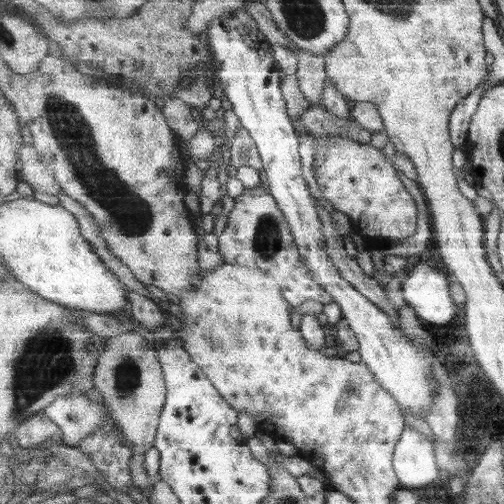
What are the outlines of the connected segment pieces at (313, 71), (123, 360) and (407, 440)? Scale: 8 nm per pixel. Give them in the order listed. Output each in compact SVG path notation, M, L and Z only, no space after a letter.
M299 50L297 53L297 78L306 99L313 104L322 104L325 101L324 88L329 74L326 70L325 56L312 54L309 51Z
M144 332L121 333L109 338L106 351L99 357L94 376L94 383L105 398L104 404L109 407L115 422L133 446L131 476L135 486L149 488L148 494L145 494L147 498L151 498L154 493L154 483L147 473L146 452L155 444L168 394L158 350L150 344L149 336Z
M408 426L396 446L394 460L395 472L404 488L425 488L441 472L432 440Z

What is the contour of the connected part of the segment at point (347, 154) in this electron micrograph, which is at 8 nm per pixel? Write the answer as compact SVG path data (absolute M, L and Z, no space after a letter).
M335 135L320 137L322 146L315 150L313 171L323 198L335 210L351 217L351 226L360 235L383 238L386 244L400 244L417 232L417 202L407 192L392 161L371 143L357 142Z

